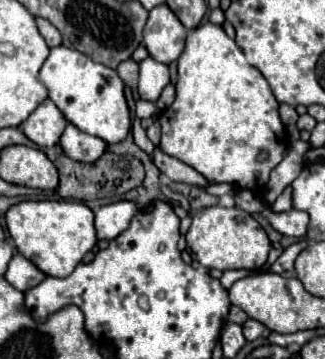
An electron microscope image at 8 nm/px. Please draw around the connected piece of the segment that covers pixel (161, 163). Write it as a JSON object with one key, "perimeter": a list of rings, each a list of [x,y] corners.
{"perimeter":[[[155,147],[155,149],[153,149],[151,159],[153,159],[155,167],[157,167],[161,173],[165,173],[167,177],[171,177],[173,181],[187,183],[187,185],[197,185],[197,187],[203,187],[203,185],[207,185],[207,183],[209,183],[201,173],[193,171],[193,167],[189,167],[189,165],[181,163],[179,159],[173,159],[171,155],[163,153],[159,147]]]}

